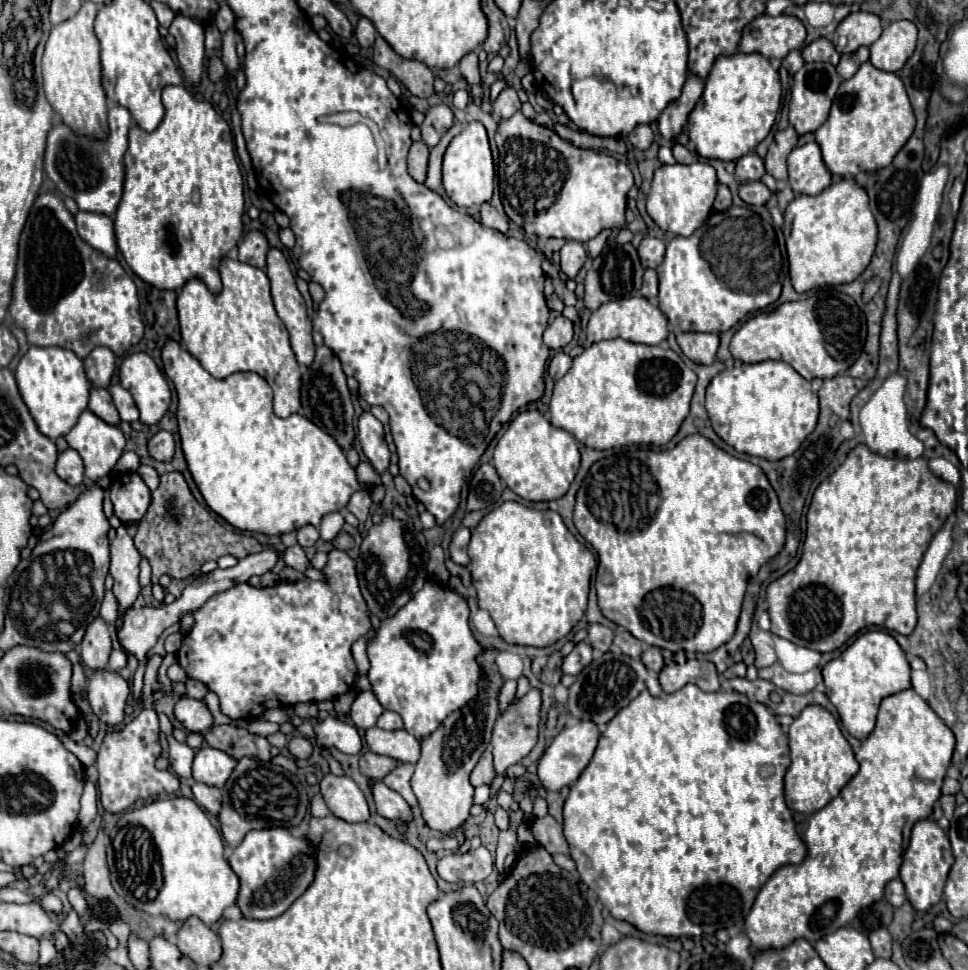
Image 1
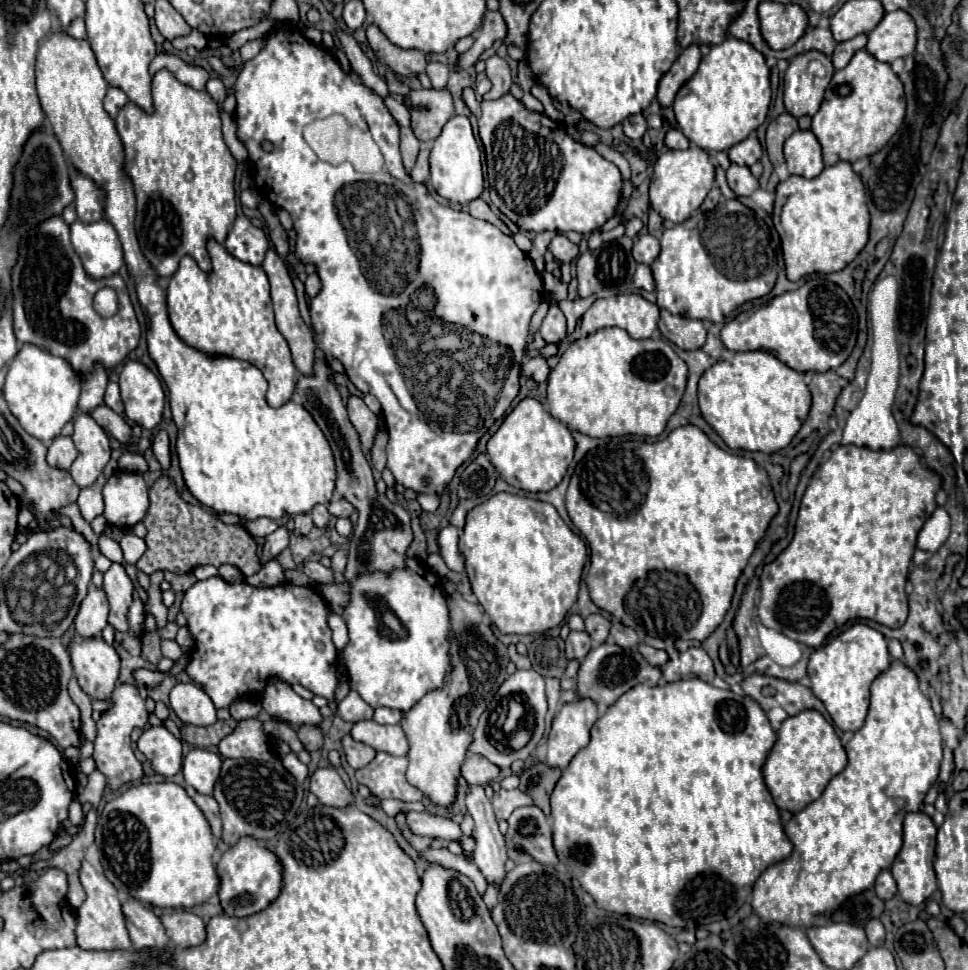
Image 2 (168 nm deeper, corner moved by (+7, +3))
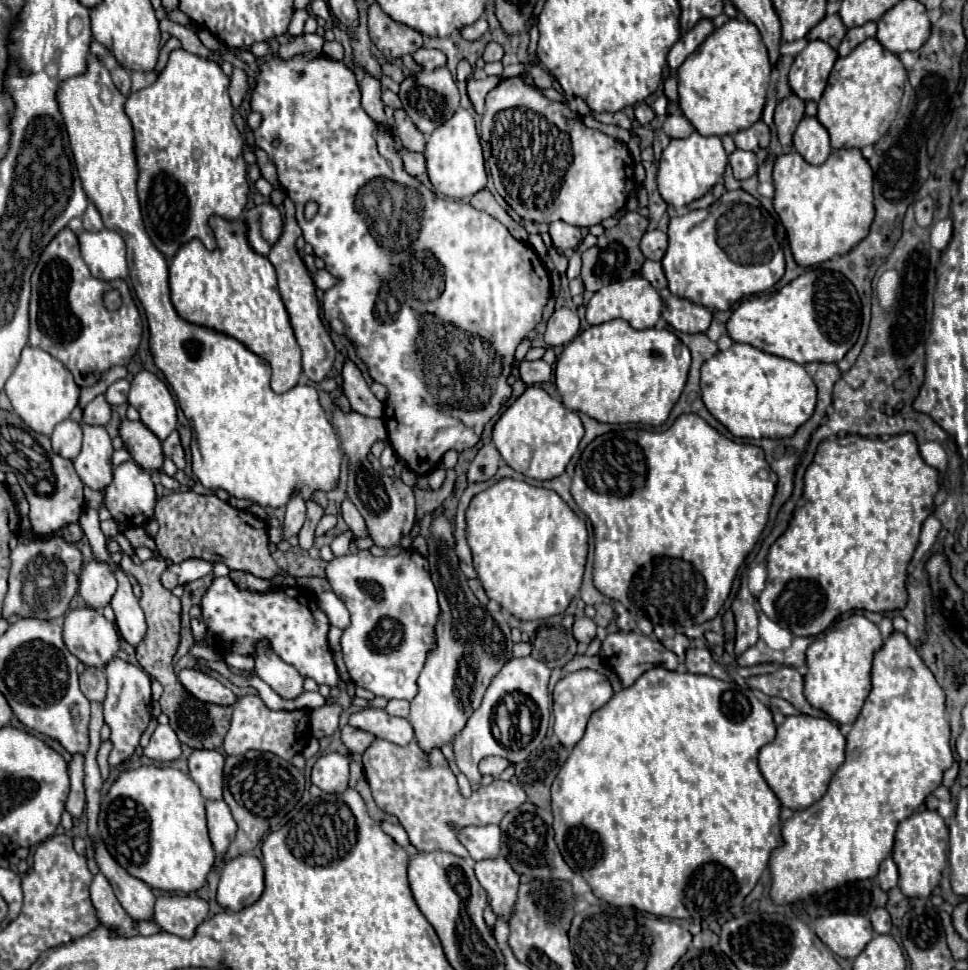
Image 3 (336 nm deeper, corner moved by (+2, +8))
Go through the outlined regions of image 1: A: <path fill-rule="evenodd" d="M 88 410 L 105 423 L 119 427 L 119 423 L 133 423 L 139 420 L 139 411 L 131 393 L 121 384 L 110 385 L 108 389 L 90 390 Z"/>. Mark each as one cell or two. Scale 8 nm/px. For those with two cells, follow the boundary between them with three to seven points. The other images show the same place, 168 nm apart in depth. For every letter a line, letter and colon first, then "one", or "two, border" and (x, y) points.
A: two, border (108, 389), (112, 403), (122, 420)

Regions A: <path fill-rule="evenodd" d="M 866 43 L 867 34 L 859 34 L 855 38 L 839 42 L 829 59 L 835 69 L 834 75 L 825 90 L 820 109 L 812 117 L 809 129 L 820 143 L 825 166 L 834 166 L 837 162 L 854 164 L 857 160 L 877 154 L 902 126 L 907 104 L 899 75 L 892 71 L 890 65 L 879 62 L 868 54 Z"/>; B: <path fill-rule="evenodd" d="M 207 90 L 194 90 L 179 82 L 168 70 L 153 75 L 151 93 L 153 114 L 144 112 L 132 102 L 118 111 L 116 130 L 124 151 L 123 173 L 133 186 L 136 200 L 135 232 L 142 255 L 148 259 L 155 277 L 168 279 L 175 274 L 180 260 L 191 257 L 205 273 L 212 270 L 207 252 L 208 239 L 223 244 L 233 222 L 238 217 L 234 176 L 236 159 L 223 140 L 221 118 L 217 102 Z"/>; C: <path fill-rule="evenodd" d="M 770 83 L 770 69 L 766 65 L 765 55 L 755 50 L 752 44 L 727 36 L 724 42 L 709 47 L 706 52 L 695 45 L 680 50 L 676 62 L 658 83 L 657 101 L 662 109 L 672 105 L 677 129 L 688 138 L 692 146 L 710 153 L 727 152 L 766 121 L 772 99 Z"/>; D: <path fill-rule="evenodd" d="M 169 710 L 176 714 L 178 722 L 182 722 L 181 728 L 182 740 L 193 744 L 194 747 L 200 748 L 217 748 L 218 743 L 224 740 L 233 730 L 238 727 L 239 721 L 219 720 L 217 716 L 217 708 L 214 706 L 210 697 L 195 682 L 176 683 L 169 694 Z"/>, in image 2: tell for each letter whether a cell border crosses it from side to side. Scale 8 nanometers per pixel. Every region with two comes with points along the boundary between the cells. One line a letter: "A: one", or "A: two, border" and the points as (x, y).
A: two, border (864, 49), (860, 49), (843, 67), (835, 70)
B: one
C: two, border (705, 52), (695, 72), (675, 93), (672, 104)
D: two, border (218, 720), (210, 725), (183, 725)

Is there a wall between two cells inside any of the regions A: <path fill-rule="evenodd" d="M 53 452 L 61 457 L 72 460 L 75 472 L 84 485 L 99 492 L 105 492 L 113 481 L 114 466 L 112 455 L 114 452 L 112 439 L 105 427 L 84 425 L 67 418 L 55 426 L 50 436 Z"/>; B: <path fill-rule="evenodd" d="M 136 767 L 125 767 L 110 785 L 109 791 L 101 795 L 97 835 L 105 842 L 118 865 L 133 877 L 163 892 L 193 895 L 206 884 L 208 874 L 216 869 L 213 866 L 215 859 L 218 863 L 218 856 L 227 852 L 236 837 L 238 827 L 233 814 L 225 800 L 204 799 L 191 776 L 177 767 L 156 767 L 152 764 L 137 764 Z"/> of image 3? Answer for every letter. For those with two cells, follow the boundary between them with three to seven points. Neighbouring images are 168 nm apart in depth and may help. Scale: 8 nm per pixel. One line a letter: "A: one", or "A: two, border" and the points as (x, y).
A: two, border (82, 424), (80, 450), (72, 460)
B: two, border (206, 800), (205, 820), (208, 839), (217, 856)

